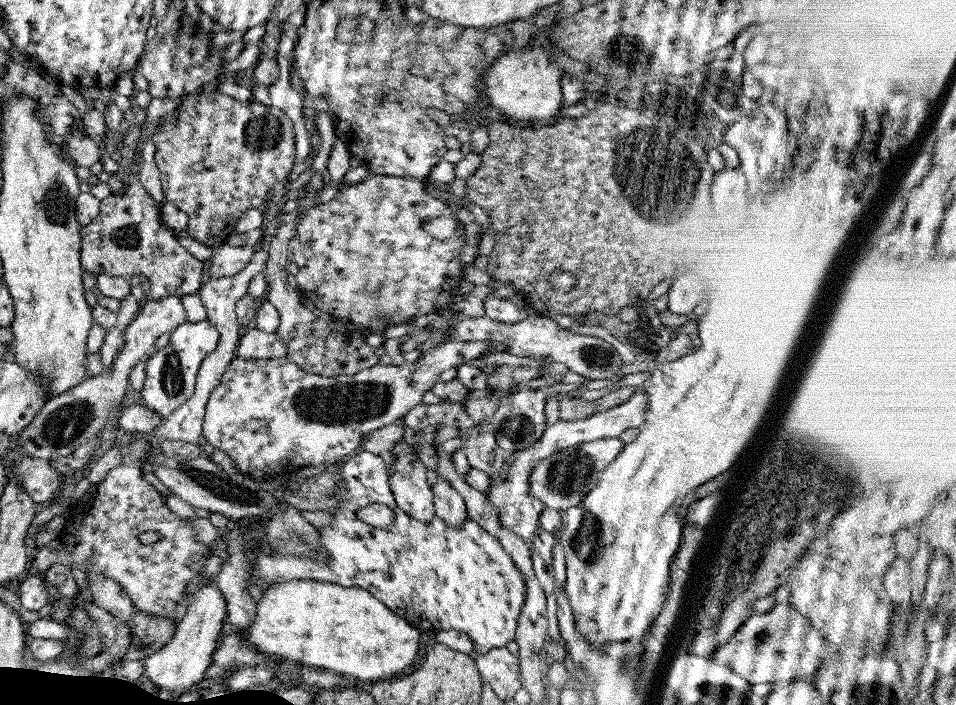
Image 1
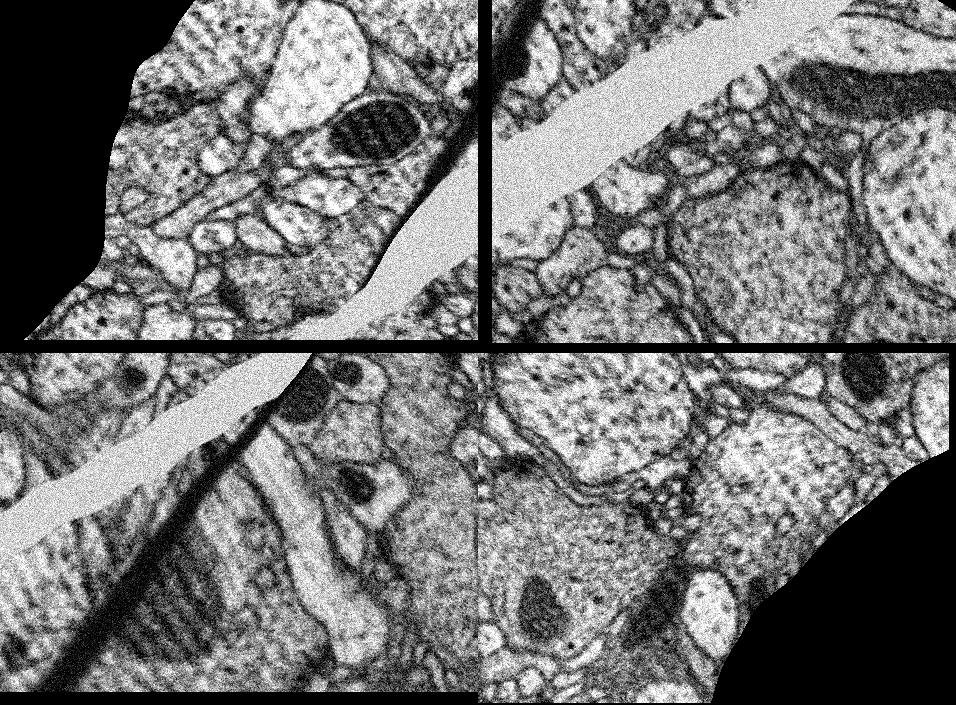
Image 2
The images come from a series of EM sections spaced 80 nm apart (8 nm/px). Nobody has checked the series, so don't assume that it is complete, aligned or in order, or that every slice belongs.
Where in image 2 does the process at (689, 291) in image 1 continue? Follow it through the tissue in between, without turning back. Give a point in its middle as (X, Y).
(488, 638)

